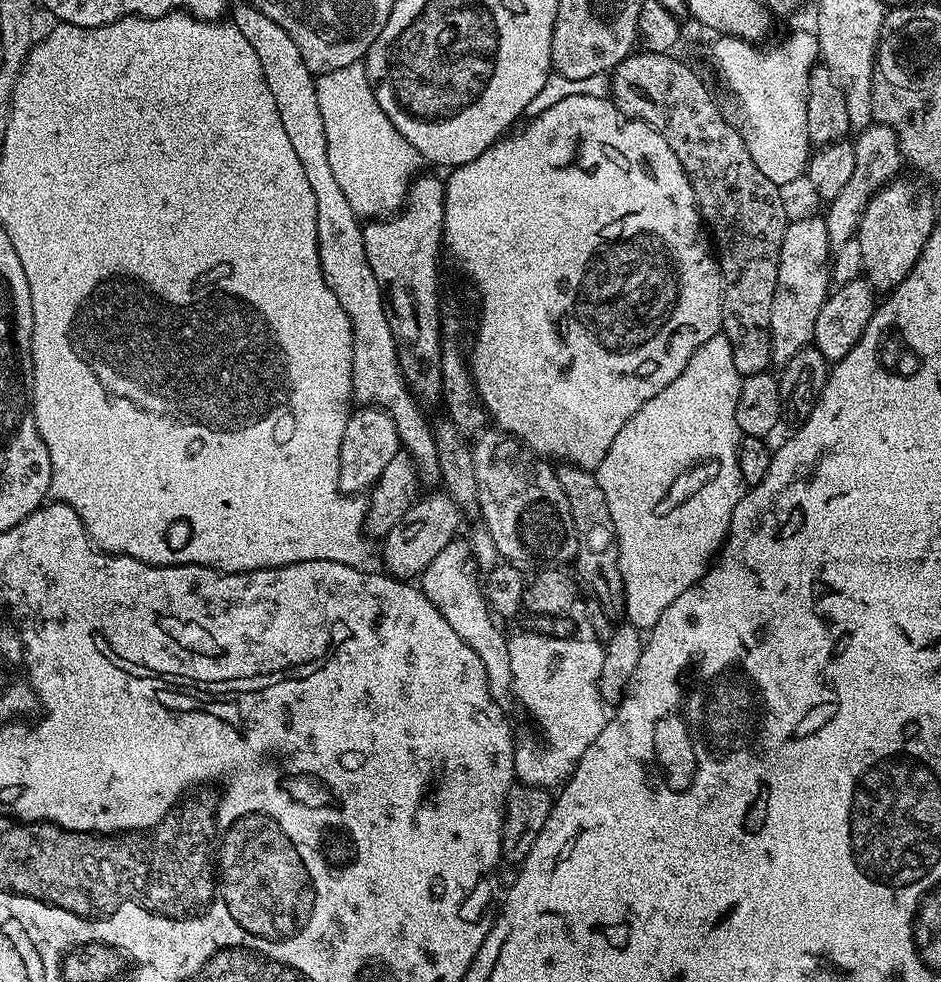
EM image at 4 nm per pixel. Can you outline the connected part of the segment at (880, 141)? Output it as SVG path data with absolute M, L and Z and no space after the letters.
M871 123L867 128L859 129L858 138L854 140L854 175L848 185L842 189L842 194L827 205L828 212L823 215L828 231L829 245L839 246L842 242L853 239L860 229L860 219L875 192L889 181L895 179L901 171L903 156L900 153L900 143L894 134L884 124Z

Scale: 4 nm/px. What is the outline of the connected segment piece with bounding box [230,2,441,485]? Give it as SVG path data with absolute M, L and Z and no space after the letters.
M251 2L233 3L230 22L239 30L242 38L254 46L258 62L262 62L266 86L270 86L270 94L274 94L278 118L282 118L282 126L290 137L290 146L294 146L294 154L298 154L298 162L302 162L306 182L310 182L310 190L314 190L322 274L326 278L326 286L334 290L334 298L338 298L342 310L346 310L346 318L350 318L352 327L352 394L355 403L382 408L390 413L398 430L401 449L412 457L419 479L423 483L425 480L428 484L439 485L440 467L438 450L432 437L433 425L428 424L420 410L421 405L408 389L400 369L394 334L390 334L390 322L384 309L384 296L380 292L378 278L374 278L374 270L370 270L370 262L366 262L361 217L351 208L330 170L326 130L322 126L322 115L315 94L317 77L306 66L306 62L302 62L302 53L298 51L298 46L294 46L294 38L290 38L286 30L278 26L278 22L270 22L270 18L266 18L266 14L262 14L262 10L255 8Z

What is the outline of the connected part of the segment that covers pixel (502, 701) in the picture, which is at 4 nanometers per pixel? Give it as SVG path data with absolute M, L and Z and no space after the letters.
M457 538L449 542L426 566L418 580L418 587L421 592L426 594L432 605L444 617L454 629L454 634L462 641L466 642L475 654L482 659L487 676L487 688L490 696L498 702L500 708L511 709L515 705L515 692L512 689L513 675L510 667L510 650L507 635L496 628L493 613L488 607L485 589L476 581L476 576L468 572L468 567L474 564L471 547L462 542L463 539Z

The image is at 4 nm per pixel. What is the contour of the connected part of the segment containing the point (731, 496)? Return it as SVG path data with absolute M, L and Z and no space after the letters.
M721 330L710 342L702 342L694 350L686 370L666 390L654 394L618 430L618 438L610 442L610 450L599 466L598 479L610 506L610 518L614 518L620 551L626 620L636 628L651 630L658 618L662 618L666 606L707 574L728 539L732 511L746 491L736 453L742 435L736 417L741 379L734 366L730 338Z

